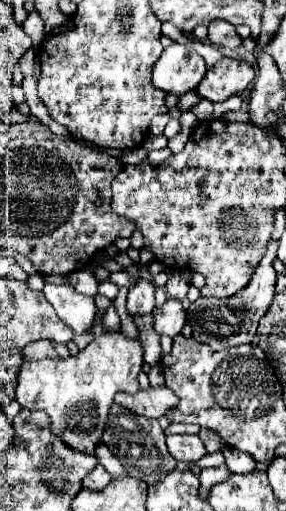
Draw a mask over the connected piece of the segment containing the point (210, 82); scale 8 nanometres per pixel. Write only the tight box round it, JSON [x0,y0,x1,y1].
[195,42,255,102]

